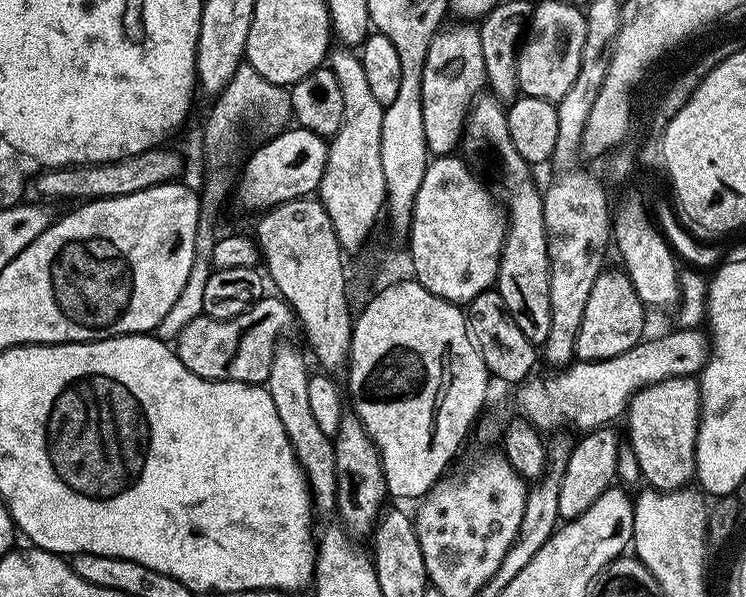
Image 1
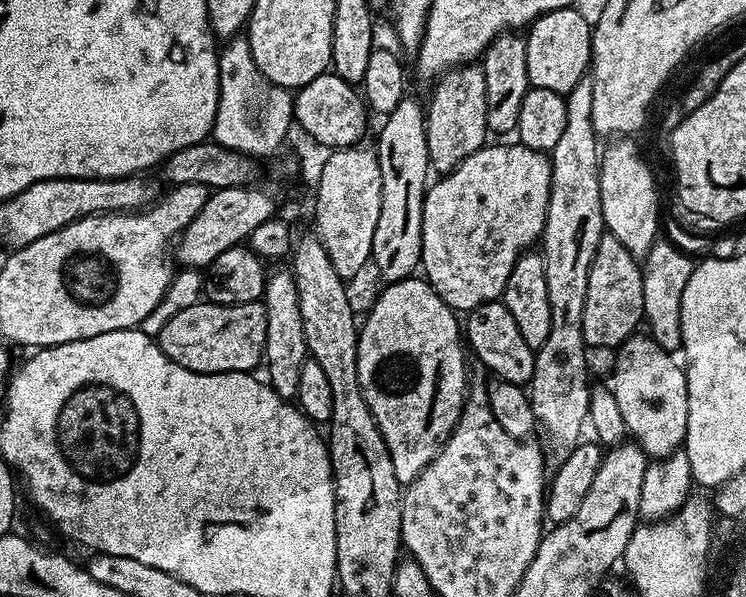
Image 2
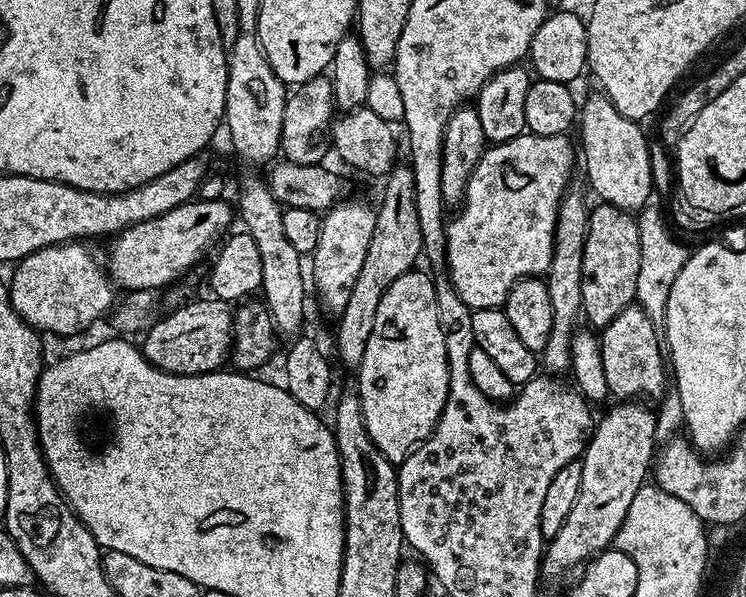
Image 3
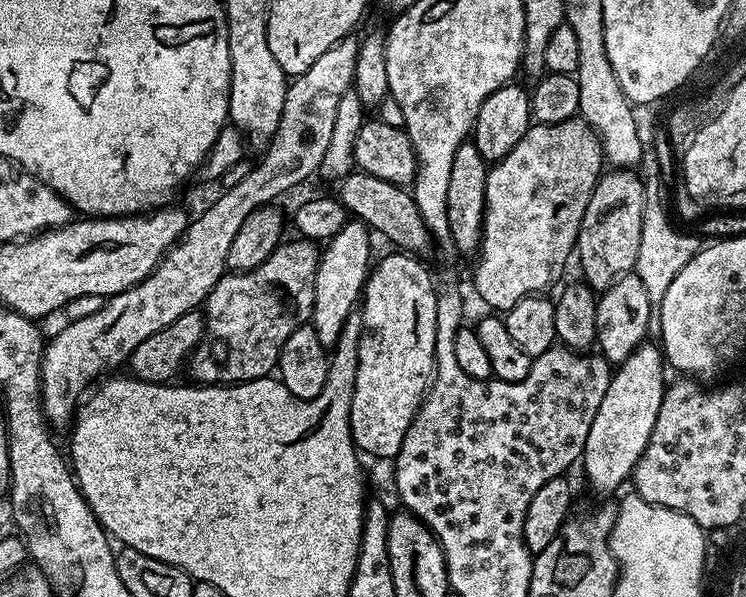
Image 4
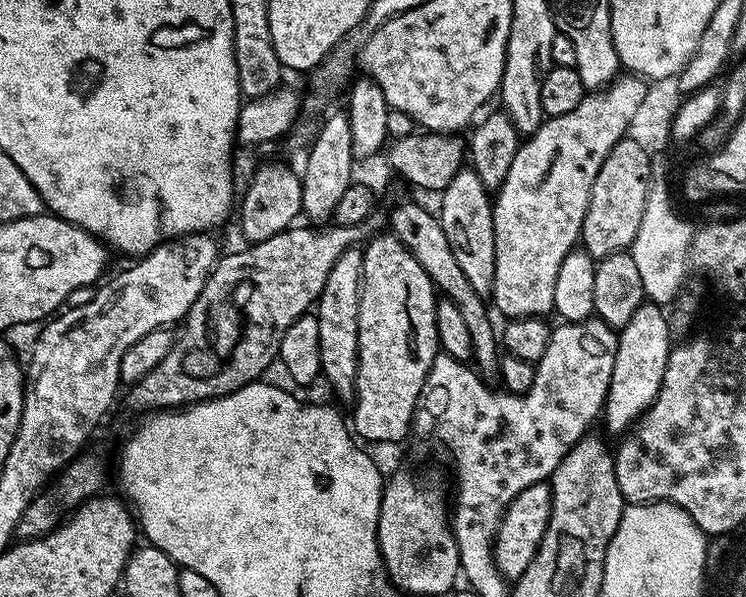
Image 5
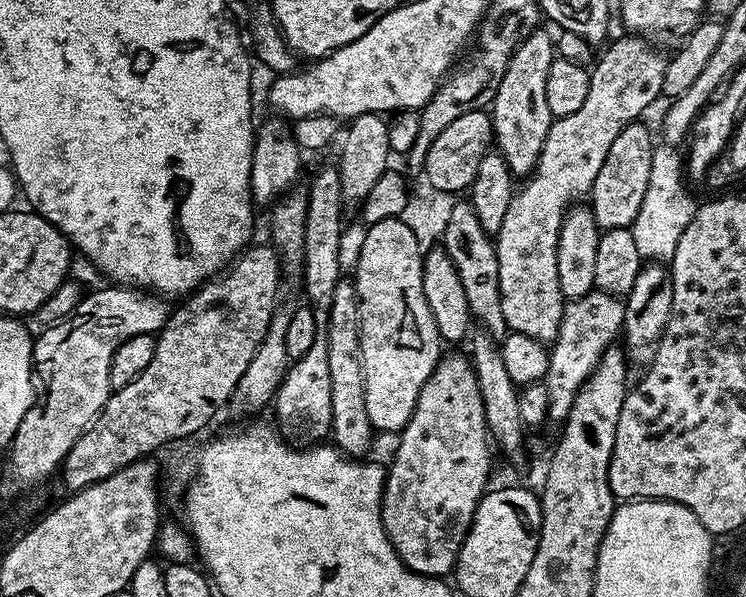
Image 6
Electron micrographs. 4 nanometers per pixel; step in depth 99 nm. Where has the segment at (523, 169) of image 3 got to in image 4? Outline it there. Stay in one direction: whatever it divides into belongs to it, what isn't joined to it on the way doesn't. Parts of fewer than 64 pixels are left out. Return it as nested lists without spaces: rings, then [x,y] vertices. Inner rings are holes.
[[[573,118],[557,124],[533,123],[522,142],[518,142],[518,146],[514,146],[514,150],[510,150],[506,158],[495,161],[489,167],[486,178],[484,237],[475,261],[476,292],[492,307],[489,309],[500,314],[509,312],[514,302],[527,296],[547,293],[547,288],[563,274],[564,263],[567,262],[568,255],[573,255],[580,223],[605,164],[600,137],[589,128],[586,121]]]

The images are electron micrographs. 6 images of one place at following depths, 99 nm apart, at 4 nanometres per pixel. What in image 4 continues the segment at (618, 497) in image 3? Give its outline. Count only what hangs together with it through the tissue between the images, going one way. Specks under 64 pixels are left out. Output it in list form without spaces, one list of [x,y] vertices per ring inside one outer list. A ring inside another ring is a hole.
[[[639,344],[634,354],[613,371],[602,406],[598,406],[598,414],[594,414],[594,426],[590,426],[590,434],[586,434],[582,465],[589,486],[596,492],[612,492],[626,484],[638,458],[642,458],[646,450],[646,442],[650,442],[666,389],[664,353],[653,344]]]

